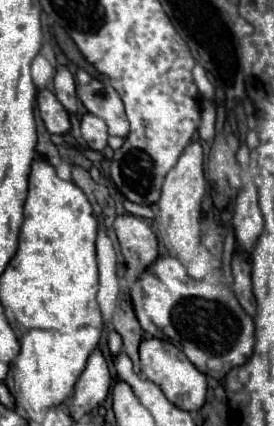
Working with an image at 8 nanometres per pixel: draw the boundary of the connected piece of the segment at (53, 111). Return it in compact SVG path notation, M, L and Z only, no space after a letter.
M42 89L38 93L38 109L40 109L40 117L50 133L56 133L56 135L70 133L70 117L52 91Z

